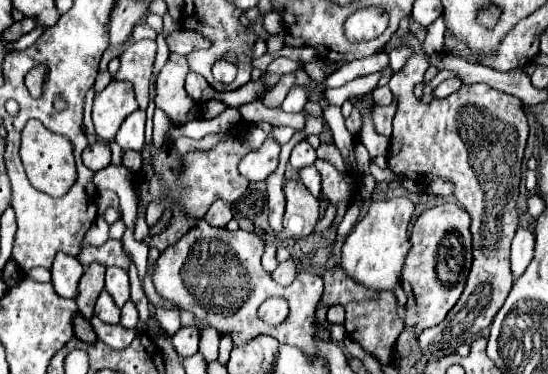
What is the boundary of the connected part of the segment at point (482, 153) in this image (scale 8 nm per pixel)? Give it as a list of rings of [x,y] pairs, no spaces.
[[[405,33],[397,41],[389,41],[383,51],[392,51],[397,47],[411,49],[411,57],[403,65],[399,73],[395,73],[389,81],[389,89],[393,95],[399,97],[399,107],[393,117],[393,135],[389,145],[389,169],[399,177],[413,179],[419,187],[427,187],[435,177],[443,177],[445,181],[453,183],[453,195],[455,199],[465,207],[465,211],[471,215],[471,233],[473,233],[473,265],[471,273],[465,285],[465,291],[459,299],[459,303],[453,307],[453,311],[447,315],[447,319],[427,331],[423,331],[417,339],[419,347],[425,345],[431,349],[433,345],[445,347],[445,351],[455,349],[459,343],[465,343],[479,335],[483,329],[487,329],[505,303],[511,287],[513,287],[513,275],[509,269],[509,247],[511,239],[517,231],[517,211],[515,201],[519,195],[519,175],[521,175],[521,159],[525,141],[529,135],[529,125],[525,111],[521,107],[521,101],[513,95],[507,95],[503,91],[497,91],[489,85],[475,83],[475,85],[461,85],[459,91],[455,91],[451,97],[435,99],[433,103],[425,105],[419,99],[415,99],[414,87],[423,82],[424,74],[430,66],[429,57],[423,51],[421,43],[413,33]]]

